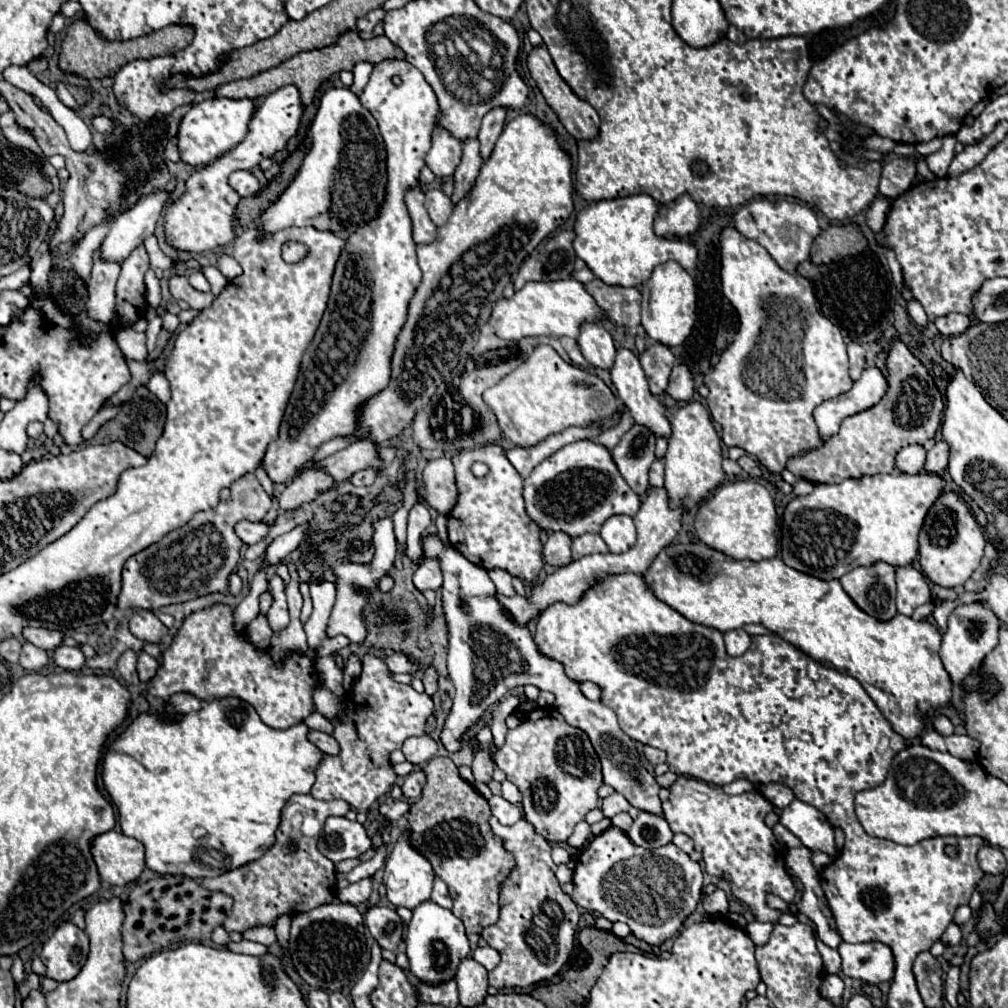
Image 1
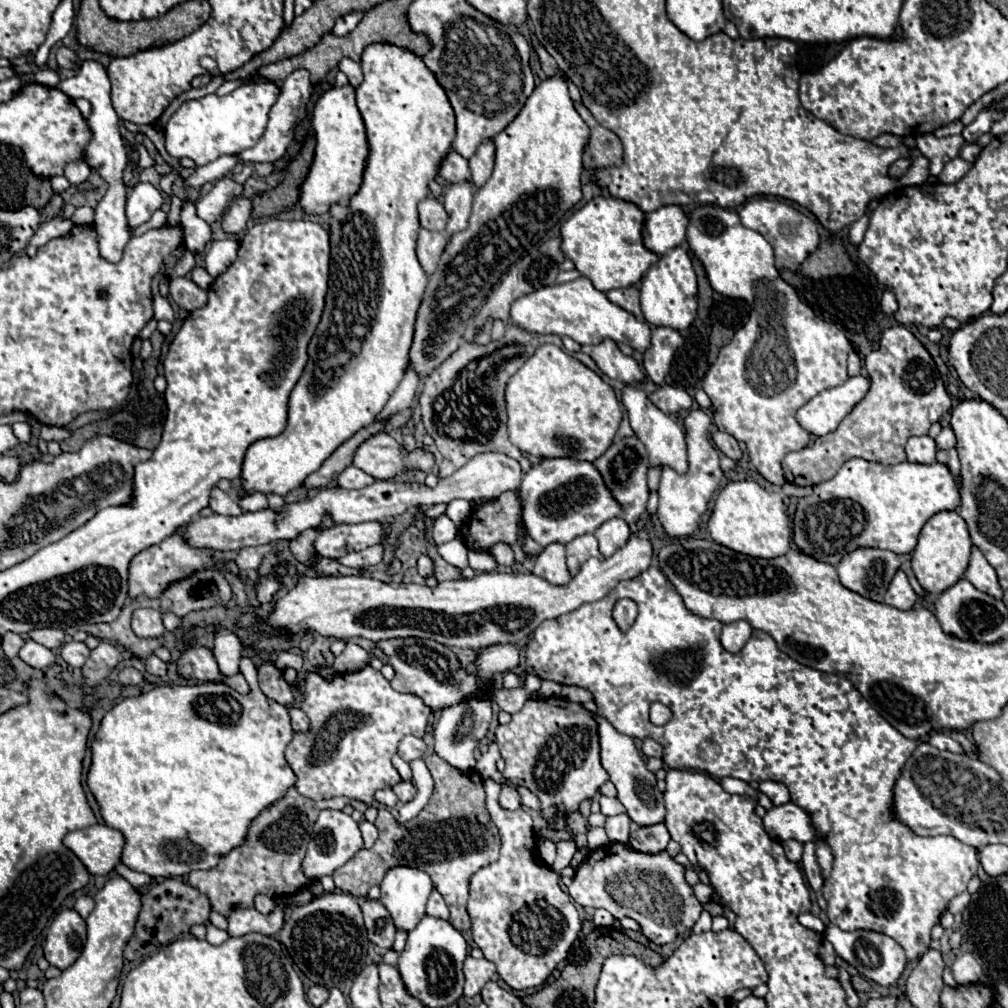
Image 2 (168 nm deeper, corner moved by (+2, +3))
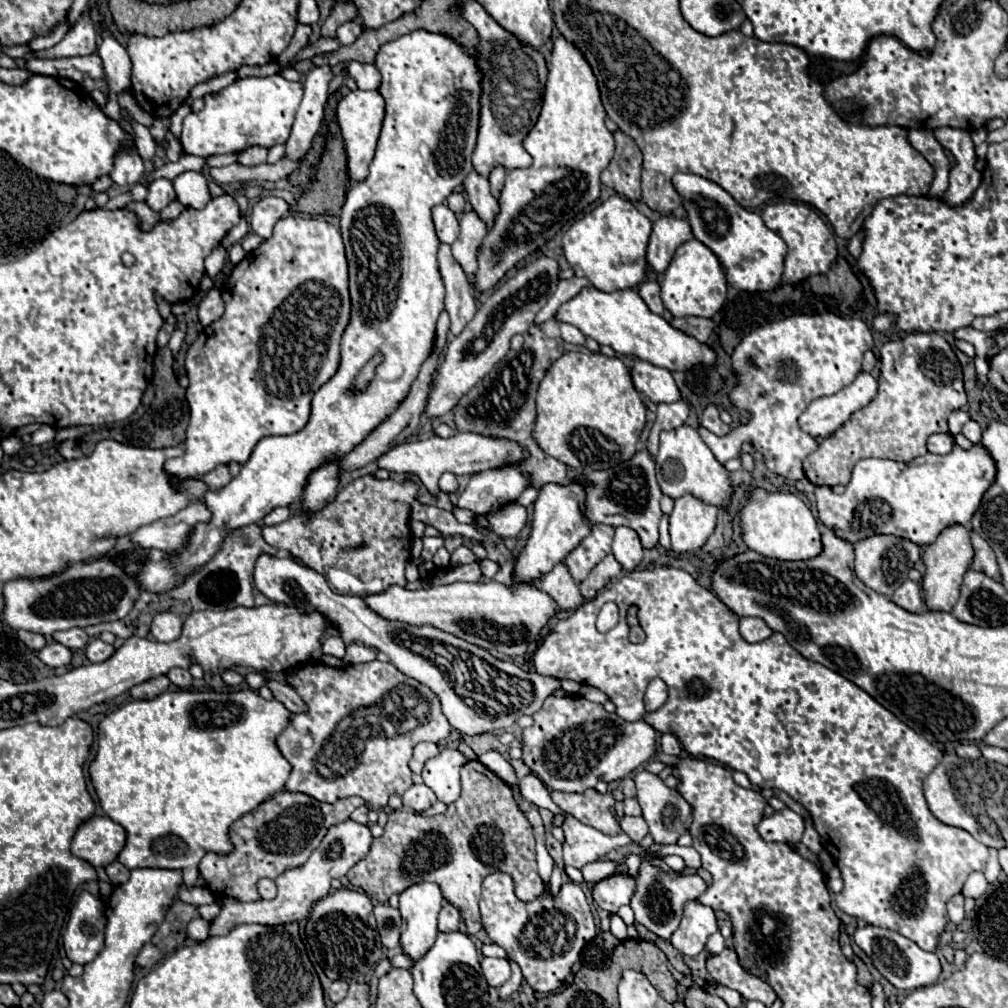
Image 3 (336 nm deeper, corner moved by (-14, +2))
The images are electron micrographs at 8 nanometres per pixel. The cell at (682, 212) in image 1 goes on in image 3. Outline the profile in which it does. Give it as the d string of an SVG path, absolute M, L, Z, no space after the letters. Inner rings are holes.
M664 215L658 221L654 221L650 243L648 243L648 265L650 269L662 273L672 261L674 251L684 243L694 239L690 223L686 219L678 219L672 215Z

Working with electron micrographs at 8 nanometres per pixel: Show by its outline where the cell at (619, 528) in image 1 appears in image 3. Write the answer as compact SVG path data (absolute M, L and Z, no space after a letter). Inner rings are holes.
M616 527L614 543L612 543L612 555L626 571L632 571L642 561L642 545L640 537L636 537L634 529L628 527Z

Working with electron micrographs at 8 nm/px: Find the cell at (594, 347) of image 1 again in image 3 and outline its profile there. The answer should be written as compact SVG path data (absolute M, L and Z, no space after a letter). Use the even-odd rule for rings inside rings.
M636 359L630 367L630 377L634 381L634 387L654 403L672 403L680 399L680 391L672 379L672 373L664 367Z

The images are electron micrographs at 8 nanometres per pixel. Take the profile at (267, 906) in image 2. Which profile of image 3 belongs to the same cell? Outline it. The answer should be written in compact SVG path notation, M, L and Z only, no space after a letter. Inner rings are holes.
M260 879L258 891L260 891L262 899L272 899L272 897L276 897L276 883L272 879Z

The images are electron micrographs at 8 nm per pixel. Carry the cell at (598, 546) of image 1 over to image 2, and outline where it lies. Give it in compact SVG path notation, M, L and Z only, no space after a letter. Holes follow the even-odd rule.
M594 534L578 536L576 540L572 540L572 542L566 544L566 564L568 564L570 576L576 576L576 572L580 570L580 566L588 558L598 558L598 560L604 558L600 554L600 550L598 550L598 540L594 538Z

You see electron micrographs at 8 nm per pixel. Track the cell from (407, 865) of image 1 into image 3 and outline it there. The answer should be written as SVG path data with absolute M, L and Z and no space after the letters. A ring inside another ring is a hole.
M434 881L410 885L408 889L404 889L404 893L400 893L400 941L404 953L408 953L414 961L420 959L436 941L442 901L444 897Z

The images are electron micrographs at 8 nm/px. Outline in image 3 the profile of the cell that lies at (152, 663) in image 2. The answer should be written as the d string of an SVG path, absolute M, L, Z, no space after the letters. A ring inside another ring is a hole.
M176 667L176 669L170 669L168 673L168 679L176 685L176 687L190 687L190 683L192 683L192 675L188 673L188 669L180 669L180 667Z

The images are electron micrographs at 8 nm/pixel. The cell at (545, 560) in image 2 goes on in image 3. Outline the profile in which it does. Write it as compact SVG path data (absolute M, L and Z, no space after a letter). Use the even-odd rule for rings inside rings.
M558 563L546 577L542 577L540 587L562 607L562 611L574 609L584 603L584 597L576 581L572 581L572 575L568 573L568 567L564 563Z

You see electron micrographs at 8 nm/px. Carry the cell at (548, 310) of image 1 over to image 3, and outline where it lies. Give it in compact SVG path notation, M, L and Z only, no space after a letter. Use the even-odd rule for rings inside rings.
M592 285L584 287L576 297L560 305L554 319L558 323L570 323L578 327L586 337L598 341L600 345L612 347L618 355L632 353L668 371L680 371L684 367L692 367L698 363L714 365L716 359L710 345L698 343L694 337L674 329L664 317L654 315L634 289L604 293Z

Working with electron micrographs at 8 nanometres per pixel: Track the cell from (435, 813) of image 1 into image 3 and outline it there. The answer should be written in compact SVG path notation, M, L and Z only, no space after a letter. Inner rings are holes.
M474 759L462 767L462 795L458 801L450 803L442 815L434 817L392 811L384 835L374 839L370 853L358 861L346 877L354 887L364 889L368 897L380 903L414 883L436 881L444 899L460 909L464 931L476 935L482 929L478 911L480 885L482 879L494 871L510 873L516 883L536 879L536 885L524 883L524 897L526 893L534 893L534 889L542 891L542 879L536 871L532 825L518 809L510 787Z

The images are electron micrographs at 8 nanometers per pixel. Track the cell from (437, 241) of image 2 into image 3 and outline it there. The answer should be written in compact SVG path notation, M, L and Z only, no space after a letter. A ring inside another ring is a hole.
M442 243L438 247L438 263L440 263L440 273L446 285L446 311L450 315L450 333L458 335L466 323L474 317L476 313L476 301L472 297L472 289L468 285L468 279L464 271L460 269L460 263L452 257L450 245Z

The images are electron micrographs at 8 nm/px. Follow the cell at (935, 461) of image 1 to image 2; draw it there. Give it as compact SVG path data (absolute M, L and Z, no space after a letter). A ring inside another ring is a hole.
M950 426L942 428L942 432L936 438L936 444L938 444L938 448L954 448L956 446L956 436Z

